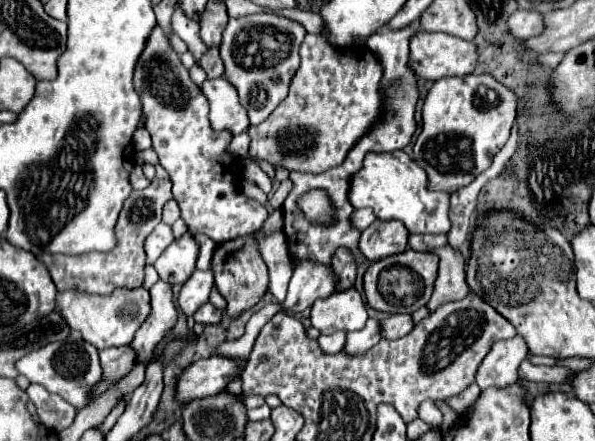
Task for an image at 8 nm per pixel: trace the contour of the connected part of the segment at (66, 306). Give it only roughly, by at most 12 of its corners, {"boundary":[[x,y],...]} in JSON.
{"boundary":[[149,290],[57,294],[57,312],[99,350],[127,346]]}

